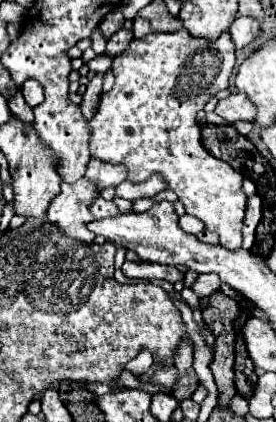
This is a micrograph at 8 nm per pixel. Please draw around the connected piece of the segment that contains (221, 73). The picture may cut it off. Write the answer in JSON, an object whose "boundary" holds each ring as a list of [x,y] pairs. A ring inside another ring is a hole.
{"boundary":[[[184,27],[172,33],[152,33],[142,39],[134,39],[128,49],[114,57],[112,73],[116,83],[110,93],[100,99],[98,113],[90,119],[90,153],[96,159],[104,159],[112,165],[124,165],[130,173],[130,181],[146,181],[150,175],[164,175],[168,189],[176,191],[184,203],[186,213],[204,221],[208,231],[218,233],[220,245],[226,249],[240,249],[242,245],[242,221],[246,211],[246,193],[242,191],[242,175],[228,163],[212,157],[202,147],[200,125],[196,113],[222,89],[228,87],[228,79],[234,69],[236,45],[230,33],[222,33],[216,41],[192,37]]]}

